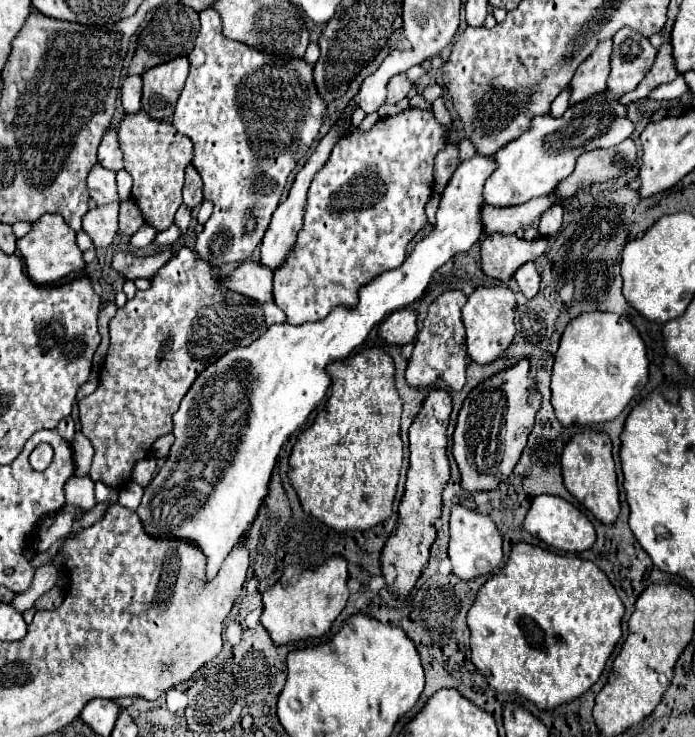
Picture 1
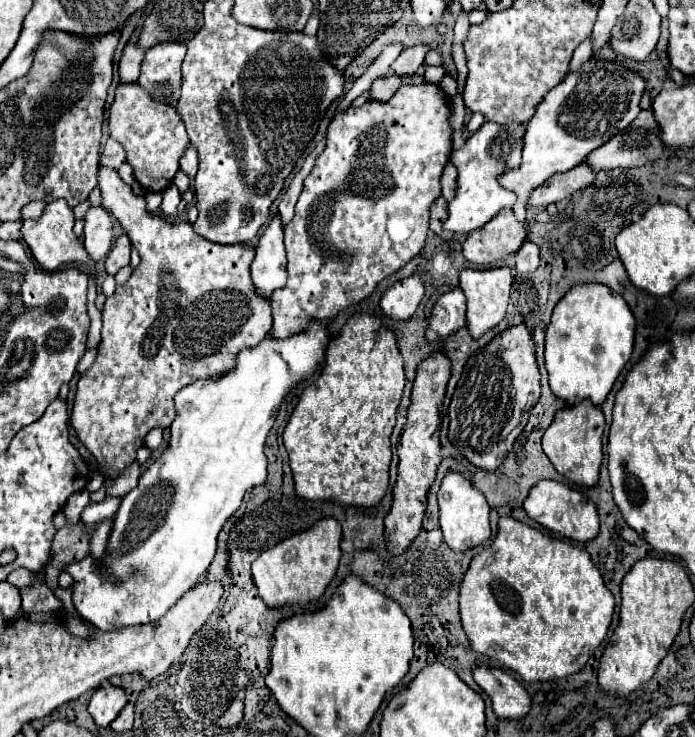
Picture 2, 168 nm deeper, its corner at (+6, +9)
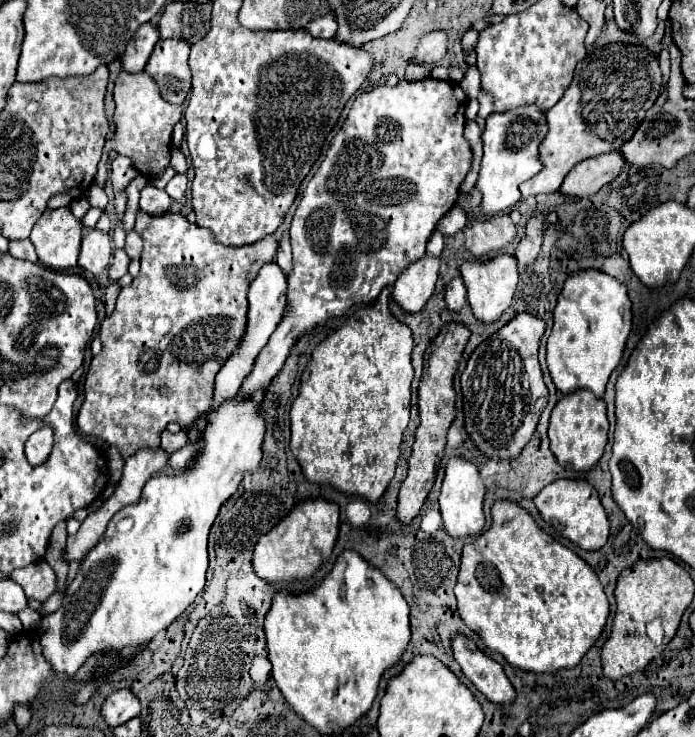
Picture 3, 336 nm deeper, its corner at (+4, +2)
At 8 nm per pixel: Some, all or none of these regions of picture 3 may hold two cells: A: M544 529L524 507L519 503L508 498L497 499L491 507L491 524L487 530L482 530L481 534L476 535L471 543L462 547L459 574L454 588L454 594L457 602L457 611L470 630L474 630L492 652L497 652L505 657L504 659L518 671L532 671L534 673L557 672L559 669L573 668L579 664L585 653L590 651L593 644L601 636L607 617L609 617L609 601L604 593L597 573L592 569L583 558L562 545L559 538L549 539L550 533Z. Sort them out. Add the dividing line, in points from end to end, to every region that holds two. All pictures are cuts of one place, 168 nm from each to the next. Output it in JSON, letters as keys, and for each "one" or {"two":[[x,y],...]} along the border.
{"A":"one"}

